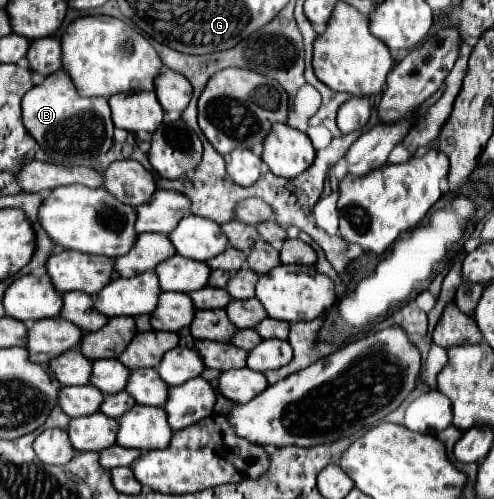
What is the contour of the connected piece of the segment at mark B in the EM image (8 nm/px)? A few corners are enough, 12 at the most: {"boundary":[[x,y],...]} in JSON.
{"boundary":[[57,70],[25,92],[23,126],[65,166],[113,144],[105,98]]}

